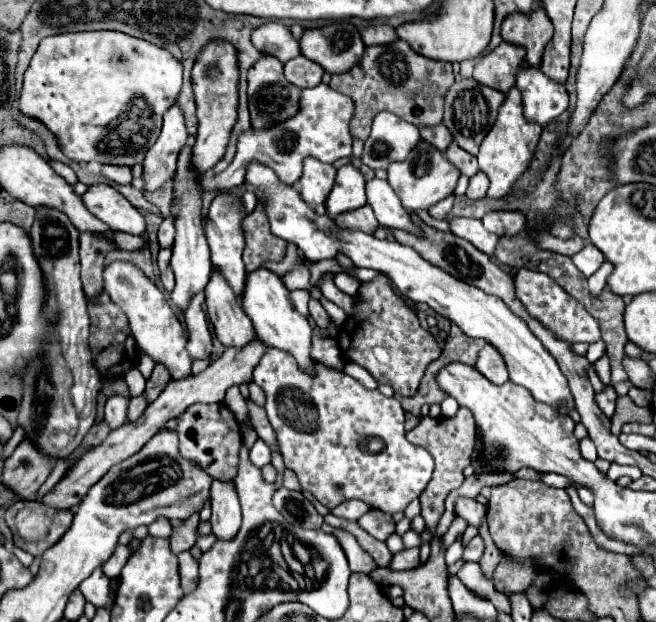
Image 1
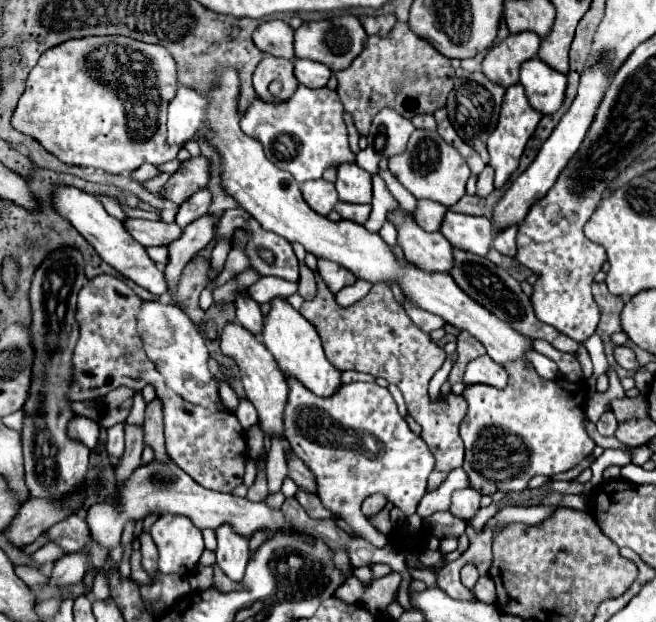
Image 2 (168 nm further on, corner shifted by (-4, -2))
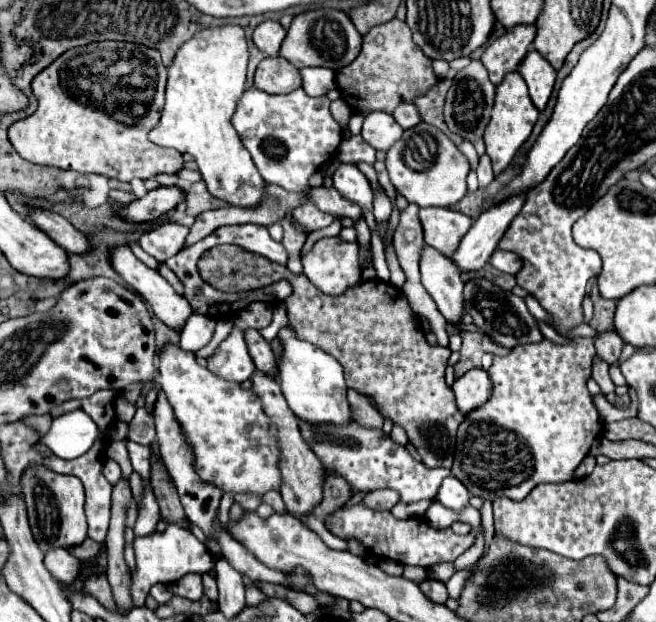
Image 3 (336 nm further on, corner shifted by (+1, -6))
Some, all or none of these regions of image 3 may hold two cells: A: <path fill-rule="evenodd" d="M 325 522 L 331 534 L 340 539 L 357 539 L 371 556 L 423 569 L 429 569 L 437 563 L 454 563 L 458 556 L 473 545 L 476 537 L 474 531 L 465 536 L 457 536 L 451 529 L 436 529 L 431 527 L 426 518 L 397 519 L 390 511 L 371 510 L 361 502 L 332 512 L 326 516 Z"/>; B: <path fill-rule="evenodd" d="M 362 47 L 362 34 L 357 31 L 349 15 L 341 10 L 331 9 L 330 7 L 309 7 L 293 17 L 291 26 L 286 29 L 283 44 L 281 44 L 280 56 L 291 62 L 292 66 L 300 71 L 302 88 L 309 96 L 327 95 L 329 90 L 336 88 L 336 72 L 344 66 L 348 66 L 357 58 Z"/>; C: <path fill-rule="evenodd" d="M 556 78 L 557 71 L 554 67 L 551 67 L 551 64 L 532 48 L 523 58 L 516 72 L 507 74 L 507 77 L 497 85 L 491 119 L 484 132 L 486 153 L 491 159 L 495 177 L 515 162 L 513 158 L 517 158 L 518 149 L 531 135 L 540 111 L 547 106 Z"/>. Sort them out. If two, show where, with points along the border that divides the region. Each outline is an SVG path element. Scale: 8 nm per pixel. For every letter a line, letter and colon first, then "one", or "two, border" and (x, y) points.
A: one
B: two, border (299, 70), (307, 66), (322, 66), (335, 72)
C: two, border (516, 70), (527, 86), (530, 100), (539, 111)

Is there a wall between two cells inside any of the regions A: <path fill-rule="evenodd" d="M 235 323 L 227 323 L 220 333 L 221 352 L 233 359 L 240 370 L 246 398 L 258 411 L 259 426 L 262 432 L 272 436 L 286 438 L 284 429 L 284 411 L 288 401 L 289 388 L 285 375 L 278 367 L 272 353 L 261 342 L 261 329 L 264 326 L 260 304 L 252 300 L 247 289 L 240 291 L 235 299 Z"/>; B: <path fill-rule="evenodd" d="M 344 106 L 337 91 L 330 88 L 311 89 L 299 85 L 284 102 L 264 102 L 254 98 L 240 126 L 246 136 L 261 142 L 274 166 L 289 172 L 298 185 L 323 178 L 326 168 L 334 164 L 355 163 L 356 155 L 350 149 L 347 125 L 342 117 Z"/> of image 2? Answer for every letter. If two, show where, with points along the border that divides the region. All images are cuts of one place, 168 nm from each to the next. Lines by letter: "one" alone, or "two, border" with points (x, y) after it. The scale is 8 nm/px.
A: two, border (236, 322), (248, 329), (260, 337)
B: one

